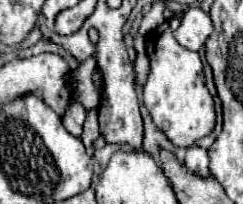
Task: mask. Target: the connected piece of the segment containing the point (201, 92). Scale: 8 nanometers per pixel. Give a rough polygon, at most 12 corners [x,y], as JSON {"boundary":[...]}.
{"boundary":[[148,35],[144,105],[174,147],[214,129],[200,55],[174,39]]}

